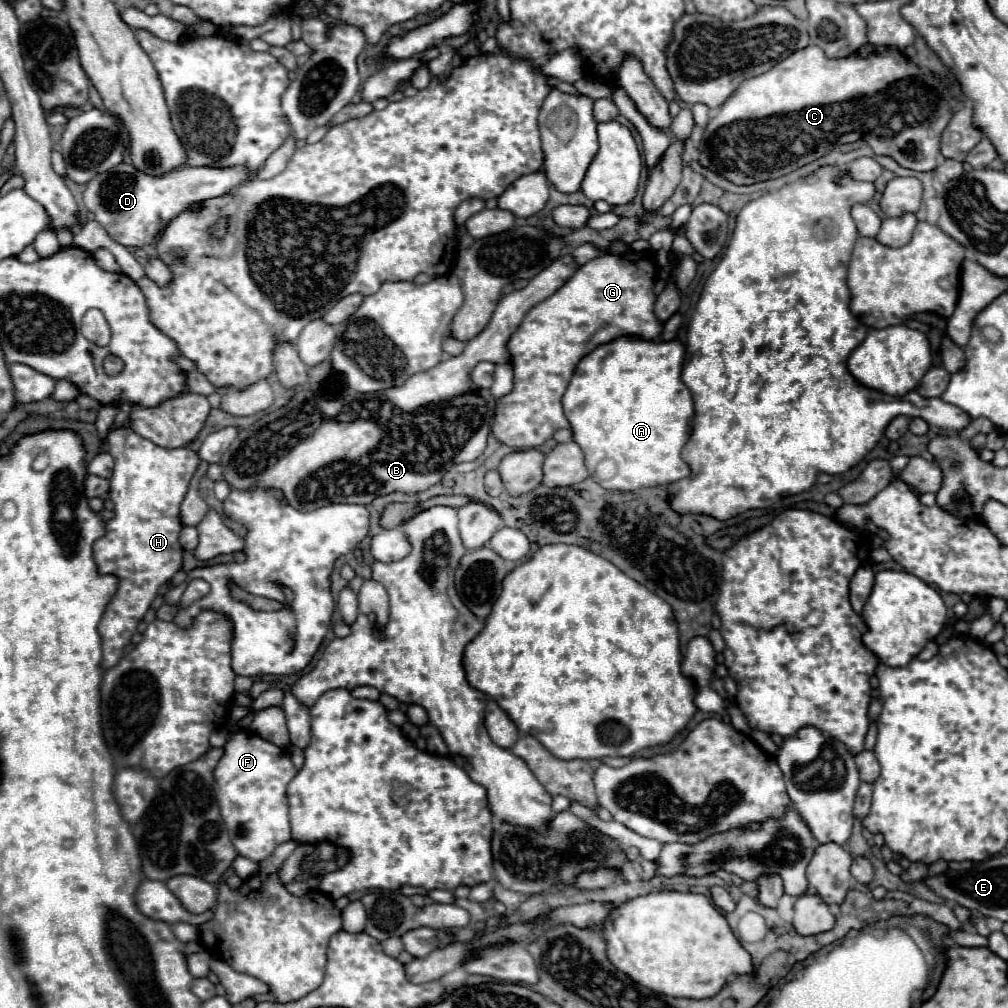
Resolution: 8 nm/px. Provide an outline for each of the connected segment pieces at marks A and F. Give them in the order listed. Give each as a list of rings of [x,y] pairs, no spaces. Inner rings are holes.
[[[623,335],[599,345],[577,363],[571,383],[563,395],[563,409],[571,423],[573,441],[585,453],[585,467],[601,487],[633,491],[639,487],[669,485],[689,475],[689,467],[681,459],[681,449],[691,433],[693,397],[681,381],[683,355],[685,347],[679,339],[645,341],[637,335]],[[603,461],[609,461],[607,473],[599,471]]]
[[[249,729],[227,733],[223,757],[213,771],[215,795],[223,823],[229,831],[229,839],[241,857],[255,863],[263,861],[279,843],[291,839],[285,789],[295,773],[297,769],[285,749],[265,741]]]

